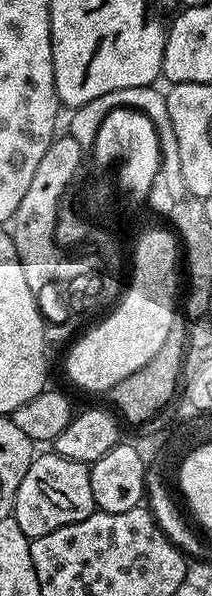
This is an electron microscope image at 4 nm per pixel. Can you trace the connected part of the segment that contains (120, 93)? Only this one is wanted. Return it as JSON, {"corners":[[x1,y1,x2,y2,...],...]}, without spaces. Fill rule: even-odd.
{"corners":[[154,85,147,87,127,87,124,90,115,90,108,94,103,94,100,98,95,98,86,106,81,106,72,111,72,116,67,128,68,135,71,135,81,147,82,153,89,154,93,151,93,144,96,140,96,134,101,126,101,122,105,120,105,116,109,112,119,108,130,108,147,115,149,120,154,124,156,133,158,134,161,165,160,172,151,186,151,192,147,199,148,206,154,208,155,211,161,212,161,216,168,218,171,210,175,206,179,206,179,202,183,202,187,195,185,183,183,182,183,169,179,166,179,144,178,138,175,137,175,130,171,125,170,114,167,109,165,92]]}

